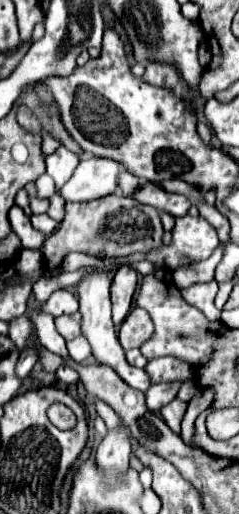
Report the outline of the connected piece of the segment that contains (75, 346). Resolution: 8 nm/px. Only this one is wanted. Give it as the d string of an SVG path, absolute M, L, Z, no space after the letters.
M82 335L67 342L66 347L71 358L78 363L91 355L91 347L87 339Z

